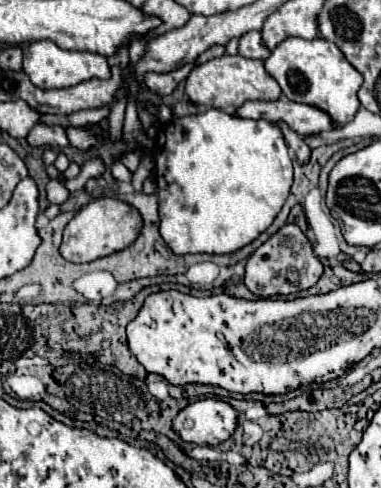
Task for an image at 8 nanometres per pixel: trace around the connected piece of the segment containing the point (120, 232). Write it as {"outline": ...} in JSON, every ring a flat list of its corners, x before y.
{"outline":[[98,198,84,206,64,228,60,254,70,262,92,262,128,248,142,228,142,218,136,208,114,198]]}

